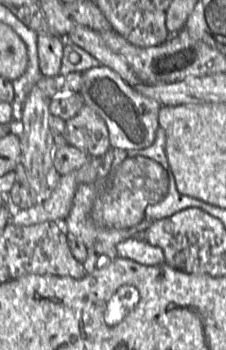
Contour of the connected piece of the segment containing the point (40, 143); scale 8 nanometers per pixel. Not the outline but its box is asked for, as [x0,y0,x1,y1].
[20,85,60,203]

